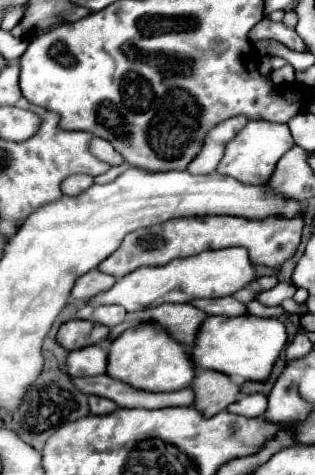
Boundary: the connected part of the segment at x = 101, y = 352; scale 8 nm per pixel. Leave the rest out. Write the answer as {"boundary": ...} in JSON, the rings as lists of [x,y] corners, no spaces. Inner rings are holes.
{"boundary":[[[99,344],[73,350],[67,358],[67,372],[71,376],[99,376],[107,368],[107,350]]]}

